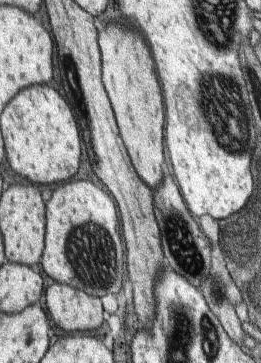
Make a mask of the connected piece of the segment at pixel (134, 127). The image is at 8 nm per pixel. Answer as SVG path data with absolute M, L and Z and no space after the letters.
M117 21L113 24L107 24L105 30L99 30L99 44L102 47L102 82L107 89L107 94L114 110L114 115L129 153L131 162L139 174L139 178L153 191L159 188L159 184L163 182L163 176L168 172L165 164L165 113L164 113L164 96L160 79L157 76L155 60L151 54L143 34L137 29L125 28Z

